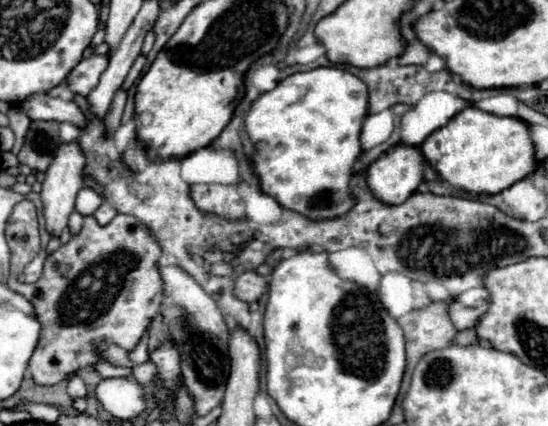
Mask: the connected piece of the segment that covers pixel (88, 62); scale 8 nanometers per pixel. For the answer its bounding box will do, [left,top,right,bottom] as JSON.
[64,56,108,96]

